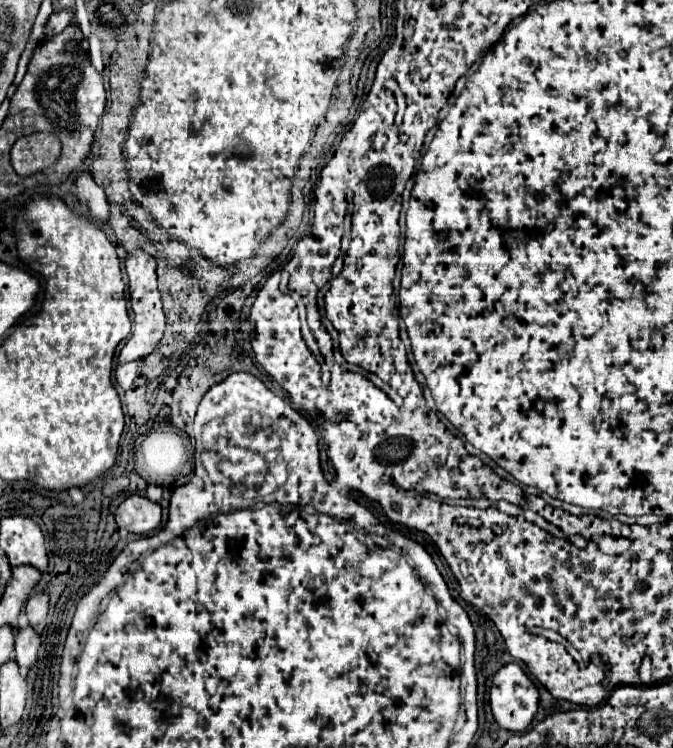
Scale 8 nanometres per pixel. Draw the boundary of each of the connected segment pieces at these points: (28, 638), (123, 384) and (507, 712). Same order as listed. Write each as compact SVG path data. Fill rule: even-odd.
M26 626L26 628L16 628L14 630L16 634L16 662L20 666L22 672L28 672L34 662L36 662L36 654L38 654L38 648L40 648L40 636L32 630L32 626Z
M128 362L128 364L116 368L116 382L122 390L132 388L132 382L136 378L136 366L138 366L138 362Z
M506 664L494 674L488 696L494 720L510 732L524 732L538 710L538 690L518 664Z

